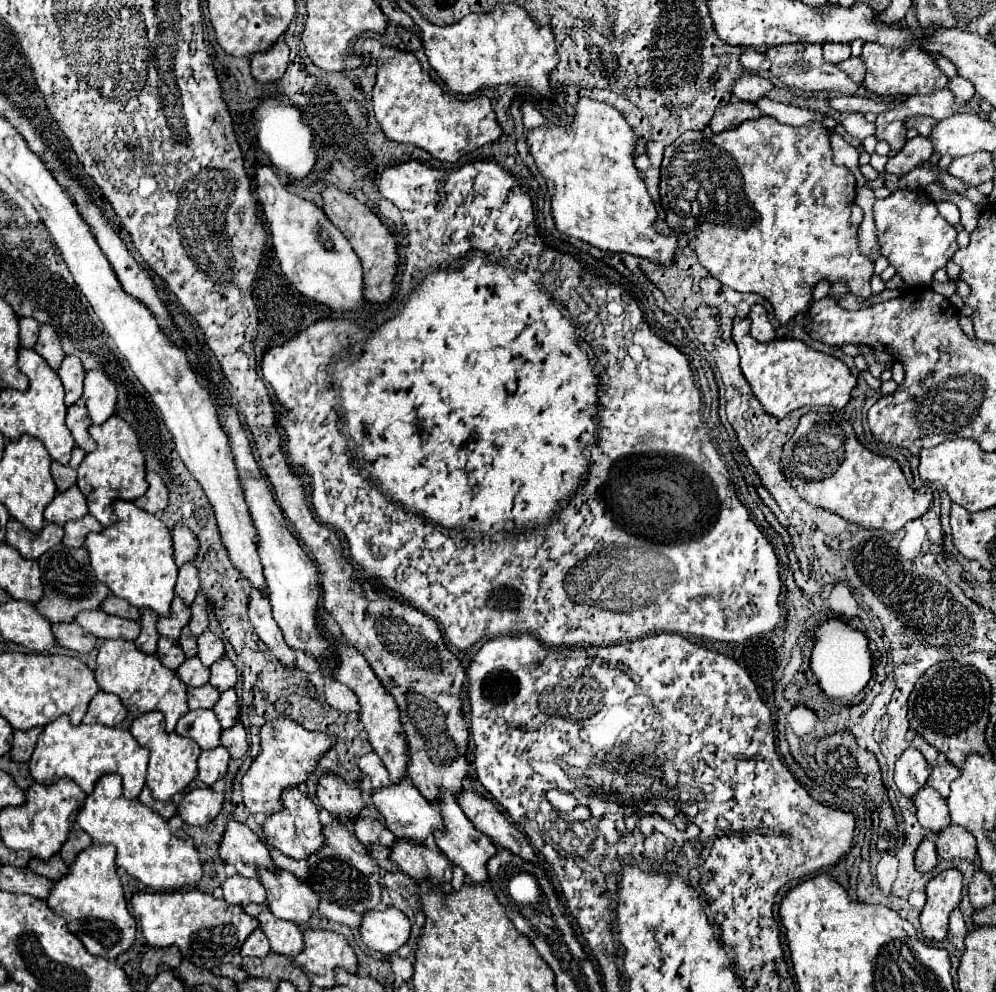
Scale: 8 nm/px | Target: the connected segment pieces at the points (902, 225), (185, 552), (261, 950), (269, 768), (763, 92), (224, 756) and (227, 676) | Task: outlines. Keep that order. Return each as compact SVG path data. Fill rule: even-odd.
M897 189L887 199L875 201L873 217L881 253L897 269L907 285L929 285L935 271L941 269L949 257L959 249L955 243L957 231L937 211L935 203L923 191Z
M175 523L171 535L173 535L175 563L177 563L177 565L183 565L183 563L191 561L191 559L195 557L195 553L197 553L197 547L199 547L195 535L193 535L183 523Z
M255 929L255 931L247 937L247 941L243 943L241 955L243 955L243 957L245 957L245 955L251 955L251 957L265 957L267 953L269 953L269 941L267 941L267 937L263 935L261 929Z
M281 715L273 721L267 721L261 727L259 737L261 737L261 753L255 757L249 771L241 779L241 791L243 791L243 803L249 809L249 813L271 815L271 813L279 811L279 807L281 807L281 803L279 803L281 791L285 787L295 787L295 785L303 783L307 779L307 775L313 771L319 755L323 751L327 751L327 747L331 747L335 739L327 733L307 731L285 715ZM263 791L271 799L263 799Z
M743 77L739 79L735 85L733 85L733 95L741 101L747 101L747 103L757 103L759 99L767 97L767 93L773 89L771 81L769 79L763 79L763 77Z
M223 745L215 747L215 749L209 749L209 751L201 751L199 755L199 779L209 787L213 785L217 779L225 777L227 773L227 763L229 763L229 753Z
M223 655L223 659L219 659L217 663L213 663L213 665L209 667L209 671L211 671L209 683L211 683L219 693L223 693L225 689L233 687L235 681L237 681L235 667L233 667L233 663L231 663L225 655Z

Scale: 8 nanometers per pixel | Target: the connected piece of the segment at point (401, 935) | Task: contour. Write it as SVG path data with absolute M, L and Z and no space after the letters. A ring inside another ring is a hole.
M395 907L365 911L359 925L363 943L385 955L397 951L409 939L409 929L409 919Z

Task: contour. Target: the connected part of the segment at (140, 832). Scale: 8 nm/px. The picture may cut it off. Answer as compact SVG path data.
M103 775L77 813L75 823L93 839L95 845L115 845L115 865L137 877L155 891L173 891L201 879L201 861L193 839L185 831L169 831L163 817L153 813L137 799L125 799L119 775Z

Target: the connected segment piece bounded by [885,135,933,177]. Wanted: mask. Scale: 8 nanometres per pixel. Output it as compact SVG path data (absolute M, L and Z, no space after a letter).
M917 135L913 139L909 139L899 153L895 153L893 157L889 157L885 171L901 177L905 173L909 173L911 169L915 169L919 161L927 161L927 159L930 159L931 153L933 151L931 151L929 139Z

